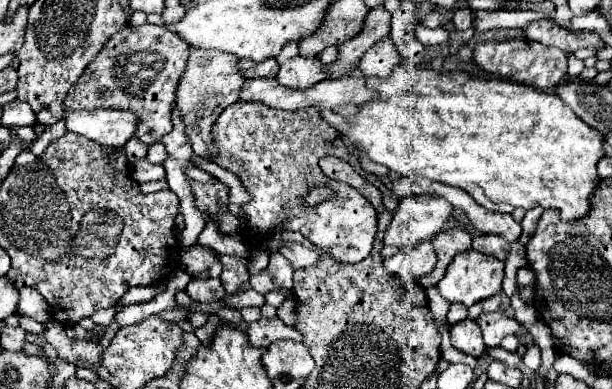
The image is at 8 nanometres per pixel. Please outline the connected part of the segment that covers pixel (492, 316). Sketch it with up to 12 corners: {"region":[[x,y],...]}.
{"region":[[505,313],[481,315],[485,345],[495,347],[513,333],[519,341],[533,335]]}

